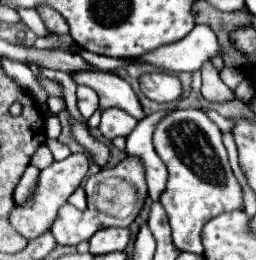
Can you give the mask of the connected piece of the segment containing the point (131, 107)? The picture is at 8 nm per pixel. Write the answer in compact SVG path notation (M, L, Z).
M82 70L80 74L70 74L76 84L86 84L100 96L100 108L94 112L94 116L88 120L88 126L100 124L100 110L109 107L120 108L128 114L132 114L136 120L144 118L144 112L140 108L140 102L130 88L128 82L118 78L116 74L104 72L104 70Z

